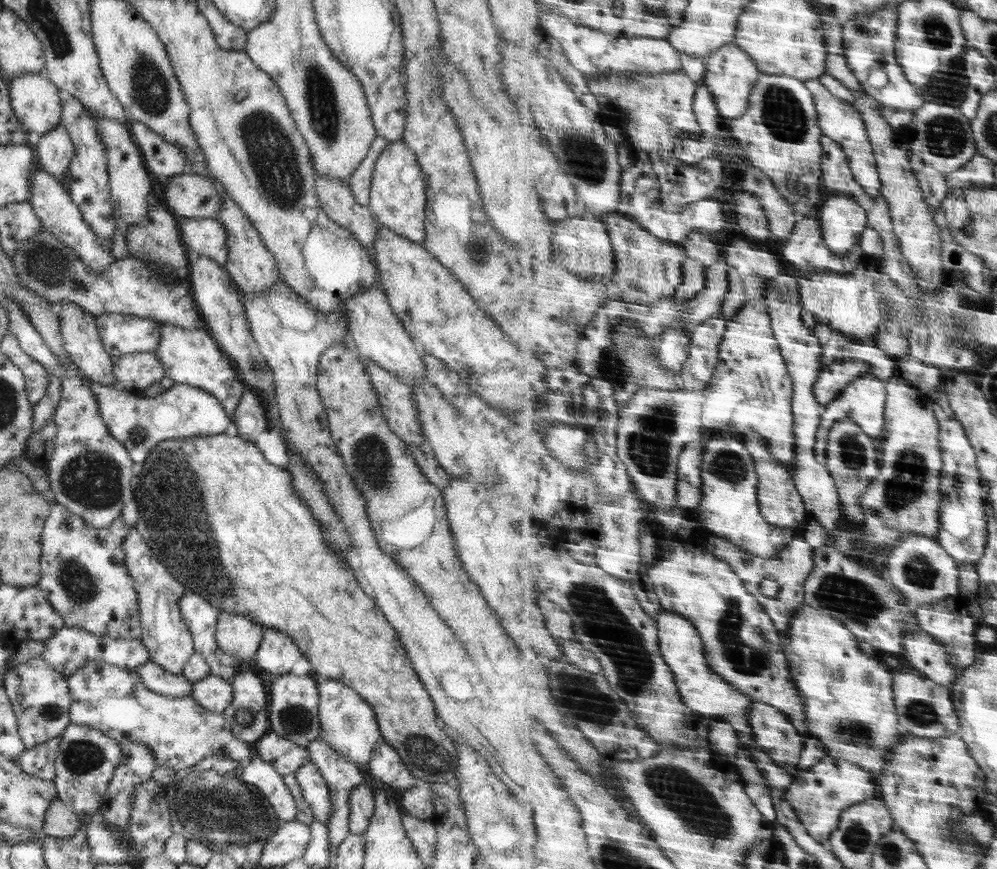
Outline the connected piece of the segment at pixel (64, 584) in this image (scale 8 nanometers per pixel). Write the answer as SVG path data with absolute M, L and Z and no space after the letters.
M51 504L51 512L45 520L42 531L40 555L40 580L37 586L44 592L46 600L60 615L66 627L84 629L96 636L111 636L114 640L140 639L141 624L139 621L139 608L137 592L134 588L133 578L125 566L125 554L122 548L123 538L129 531L124 522L123 515L116 518L106 528L88 526L80 516L72 514L60 504Z

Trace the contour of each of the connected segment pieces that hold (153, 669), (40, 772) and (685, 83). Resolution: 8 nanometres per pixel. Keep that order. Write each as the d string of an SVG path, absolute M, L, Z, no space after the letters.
M148 661L135 667L134 672L152 692L171 697L191 697L193 683L184 675L164 670L159 664Z
M61 736L48 740L31 749L24 749L18 757L17 764L26 773L42 780L55 777L55 758L59 751Z
M685 70L651 74L641 72L637 76L613 74L598 80L590 80L592 92L603 105L613 106L626 116L626 132L631 144L642 150L674 150L676 140L684 133L695 135L700 130L695 111L697 83Z

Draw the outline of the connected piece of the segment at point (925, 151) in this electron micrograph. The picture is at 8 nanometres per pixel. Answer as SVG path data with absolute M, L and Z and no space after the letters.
M928 101L915 112L910 127L913 132L912 138L905 142L905 145L916 156L922 157L928 166L940 172L956 172L971 163L971 160L980 153L972 120L962 114L960 106Z

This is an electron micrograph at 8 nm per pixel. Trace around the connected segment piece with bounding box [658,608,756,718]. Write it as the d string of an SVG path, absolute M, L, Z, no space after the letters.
M663 608L663 614L659 616L658 621L663 655L672 670L676 672L676 680L680 680L680 694L684 696L683 701L702 714L714 717L738 714L749 718L750 708L756 700L752 700L745 692L730 684L711 667L707 659L706 643L696 625L692 624L688 617L667 608Z

